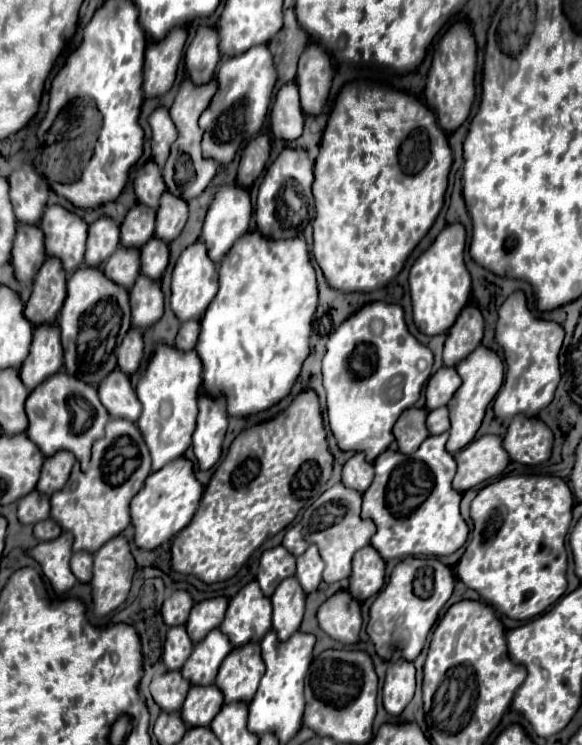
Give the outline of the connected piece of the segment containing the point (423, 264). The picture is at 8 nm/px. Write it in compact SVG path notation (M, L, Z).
M461 224L447 226L431 244L429 250L425 250L409 274L409 292L413 302L413 320L421 334L425 336L437 336L447 332L459 312L469 304L471 300L471 274L465 266L465 238L467 232Z

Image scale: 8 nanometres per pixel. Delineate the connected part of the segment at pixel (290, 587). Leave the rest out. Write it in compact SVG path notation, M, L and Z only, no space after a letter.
M291 576L283 580L275 594L271 596L273 602L273 630L277 632L279 640L289 640L293 636L303 620L305 612L305 594L299 586L297 578Z

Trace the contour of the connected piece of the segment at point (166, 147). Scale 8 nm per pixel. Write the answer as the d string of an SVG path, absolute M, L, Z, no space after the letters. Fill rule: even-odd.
M157 108L149 118L149 126L153 130L153 140L151 140L153 162L159 168L163 168L165 160L169 156L171 144L177 140L177 130L175 130L175 124L169 116L169 110L167 108Z

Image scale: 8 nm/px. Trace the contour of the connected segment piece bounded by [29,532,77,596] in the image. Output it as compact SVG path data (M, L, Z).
M63 532L57 540L39 542L35 548L29 550L29 556L41 564L43 574L51 582L57 596L67 594L77 584L77 578L69 568L71 546L73 546L73 534Z

